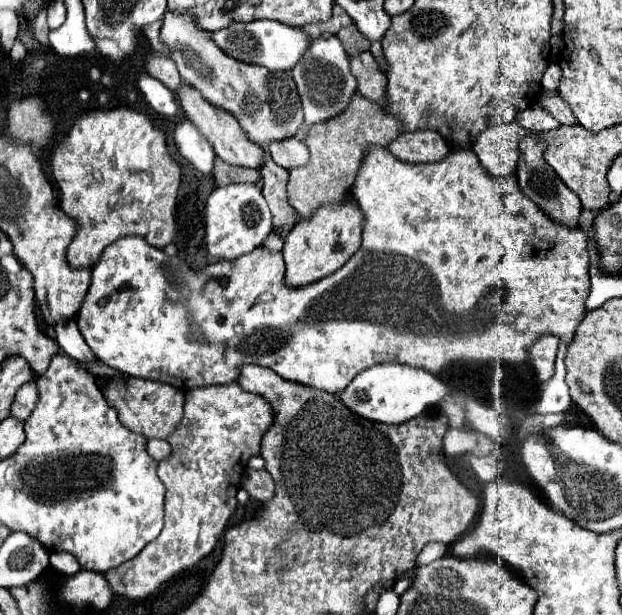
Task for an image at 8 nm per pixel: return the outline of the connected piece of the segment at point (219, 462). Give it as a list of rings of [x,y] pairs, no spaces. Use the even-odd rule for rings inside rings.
[[[237,381],[229,385],[209,385],[209,387],[197,387],[187,391],[185,395],[185,415],[177,427],[177,431],[169,437],[169,443],[173,447],[173,453],[169,459],[159,461],[159,479],[167,487],[165,493],[165,527],[161,535],[137,555],[137,559],[131,559],[129,563],[123,563],[121,567],[115,567],[113,571],[105,571],[107,581],[113,587],[115,595],[125,595],[129,599],[145,599],[151,595],[159,585],[173,579],[185,569],[191,569],[197,565],[199,559],[209,555],[213,547],[217,545],[229,517],[237,509],[235,493],[239,491],[245,465],[249,457],[261,455],[261,439],[265,431],[273,425],[273,411],[269,411],[269,401],[261,399],[261,395],[253,395],[239,387]]]

